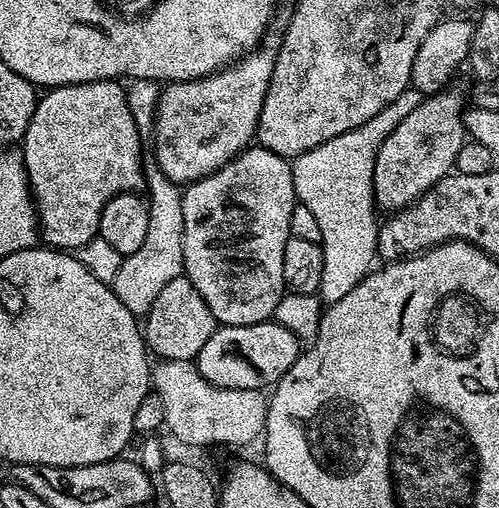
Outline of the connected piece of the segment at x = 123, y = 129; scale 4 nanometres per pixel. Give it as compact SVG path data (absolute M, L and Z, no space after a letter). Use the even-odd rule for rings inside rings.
M117 80L64 84L62 88L48 89L38 99L19 151L25 160L29 189L37 206L39 236L48 247L76 250L99 236L99 218L107 202L124 192L137 192L145 183L141 143L143 137L128 109L125 88Z

